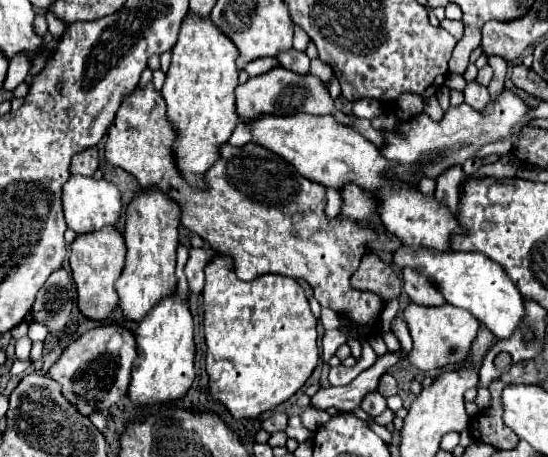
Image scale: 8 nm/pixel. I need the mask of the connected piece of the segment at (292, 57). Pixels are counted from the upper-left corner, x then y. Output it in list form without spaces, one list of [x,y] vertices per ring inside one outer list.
[[[288,50],[288,52],[282,52],[282,54],[278,54],[278,60],[280,60],[280,64],[284,66],[284,68],[288,68],[288,70],[292,70],[292,72],[296,72],[296,74],[308,74],[310,70],[310,58],[306,56],[306,54],[302,54],[302,52],[298,52],[298,50]]]

